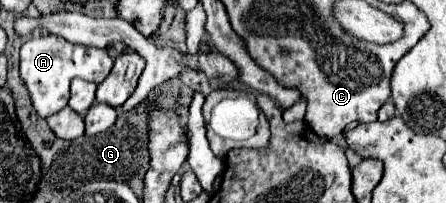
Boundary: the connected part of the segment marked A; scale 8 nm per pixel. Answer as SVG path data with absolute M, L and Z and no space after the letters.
M48 34L44 38L32 38L20 50L20 76L30 90L32 104L42 118L48 118L62 110L70 98L72 78L82 78L94 84L100 84L112 70L112 58L106 50L88 48L80 44L70 44L68 40Z

